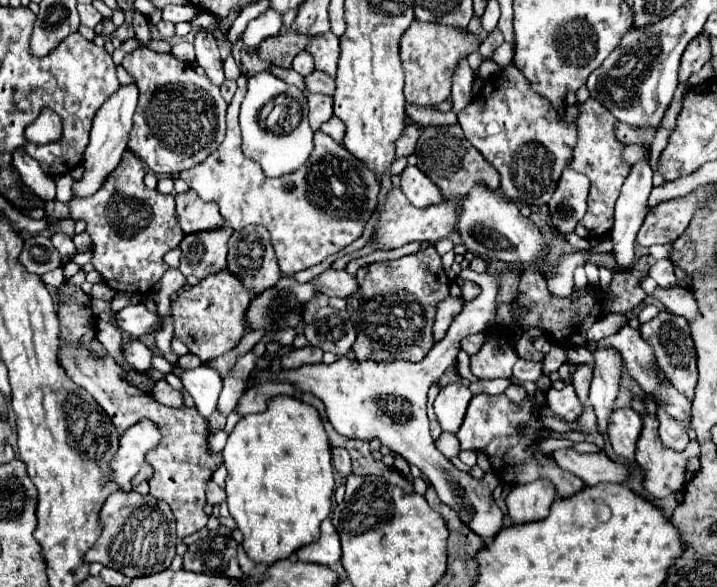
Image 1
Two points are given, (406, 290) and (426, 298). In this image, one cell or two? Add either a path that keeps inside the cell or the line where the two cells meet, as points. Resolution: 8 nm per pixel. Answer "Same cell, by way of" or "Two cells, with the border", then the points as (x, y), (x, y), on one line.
Same cell, by way of (416, 289)

